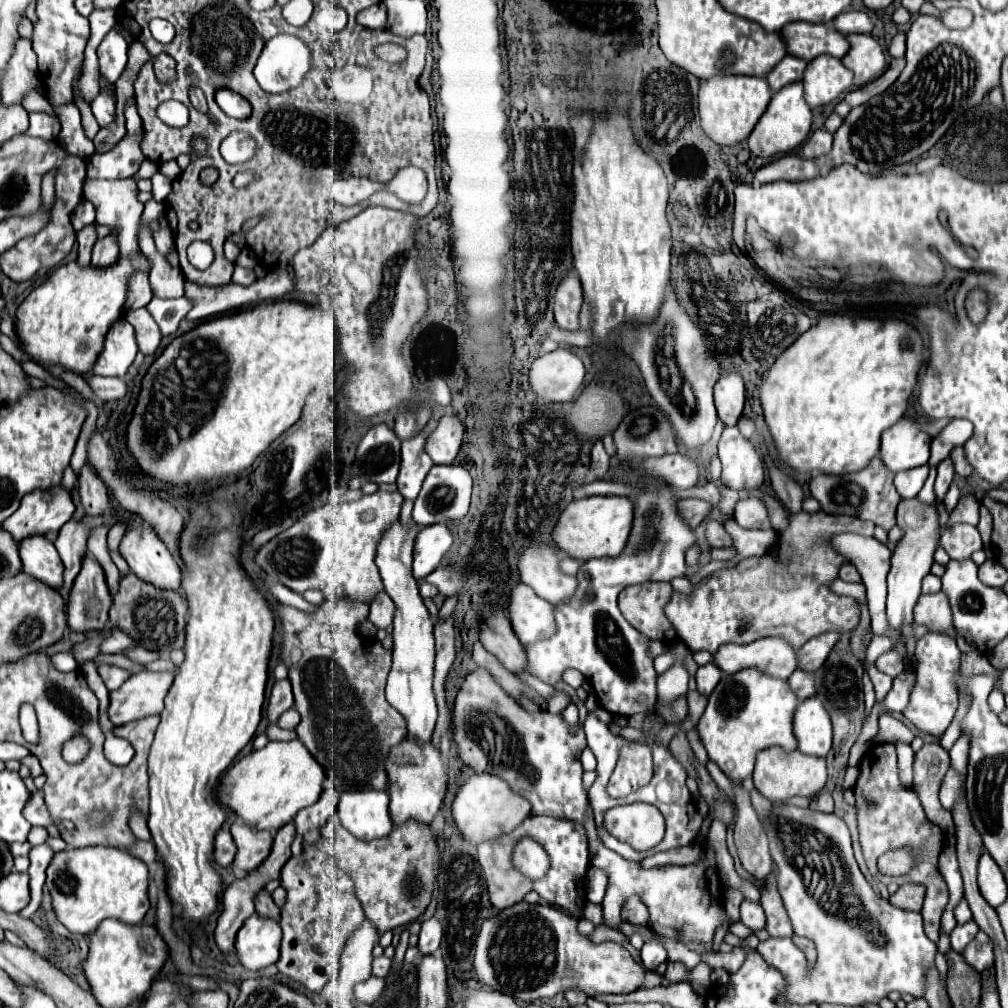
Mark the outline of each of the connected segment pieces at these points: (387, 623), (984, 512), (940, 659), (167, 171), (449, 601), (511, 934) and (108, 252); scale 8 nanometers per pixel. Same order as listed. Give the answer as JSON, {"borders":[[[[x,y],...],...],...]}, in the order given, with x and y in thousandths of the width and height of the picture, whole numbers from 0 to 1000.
{"borders":[[[[379,587],[369,599],[367,599],[367,611],[365,615],[373,621],[373,623],[379,623],[379,625],[389,625],[389,615],[391,615],[391,607],[393,607],[393,601],[389,599],[387,591],[383,587]]],[[[976,500],[972,502],[972,518],[970,518],[970,528],[974,532],[976,538],[976,546],[980,550],[980,554],[984,554],[984,542],[982,542],[982,532],[984,532],[984,512],[980,508],[980,504],[976,504]]],[[[923,627],[909,639],[909,651],[911,651],[911,661],[909,661],[909,683],[905,685],[903,700],[897,704],[897,710],[915,726],[925,728],[933,732],[937,724],[942,720],[948,702],[950,702],[950,688],[948,683],[944,681],[944,671],[952,663],[952,645],[948,641],[948,635]]],[[[175,159],[161,161],[158,169],[171,179],[175,178],[181,172],[181,169],[177,165]]],[[[453,591],[443,592],[439,601],[436,605],[434,616],[438,617],[443,614],[450,606],[453,599]]],[[[514,895],[482,911],[472,933],[472,970],[510,992],[530,994],[550,990],[562,982],[575,982],[583,990],[595,986],[625,986],[639,976],[641,962],[611,935],[589,937],[573,925],[573,913],[550,899]]],[[[111,234],[95,238],[91,248],[91,264],[93,266],[109,266],[117,260],[117,244]]]]}

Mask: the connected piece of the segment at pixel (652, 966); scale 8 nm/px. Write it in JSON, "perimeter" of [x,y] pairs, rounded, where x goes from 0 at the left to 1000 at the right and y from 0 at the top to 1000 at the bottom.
{"perimeter":[[[653,933],[641,935],[637,938],[635,946],[637,946],[637,956],[639,956],[641,962],[651,962],[653,956],[657,956],[657,954],[663,952],[663,944],[661,944],[661,940]]]}

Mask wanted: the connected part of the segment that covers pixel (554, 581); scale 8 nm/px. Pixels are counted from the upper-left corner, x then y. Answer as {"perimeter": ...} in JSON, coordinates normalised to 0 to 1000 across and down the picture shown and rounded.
{"perimeter":[[[526,540],[516,552],[516,571],[536,593],[558,599],[571,587],[571,571],[563,571],[554,562],[554,550],[542,540]]]}

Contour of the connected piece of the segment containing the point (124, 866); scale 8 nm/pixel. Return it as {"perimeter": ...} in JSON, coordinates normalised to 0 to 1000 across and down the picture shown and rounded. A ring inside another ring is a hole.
{"perimeter":[[[89,839],[75,843],[56,845],[52,857],[46,863],[46,881],[52,887],[52,899],[58,913],[75,927],[91,927],[103,911],[115,911],[125,917],[137,917],[149,903],[147,893],[147,861],[141,853],[135,853],[129,845],[107,839]]]}

